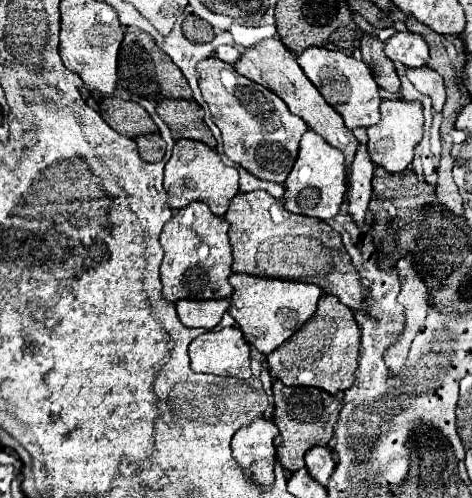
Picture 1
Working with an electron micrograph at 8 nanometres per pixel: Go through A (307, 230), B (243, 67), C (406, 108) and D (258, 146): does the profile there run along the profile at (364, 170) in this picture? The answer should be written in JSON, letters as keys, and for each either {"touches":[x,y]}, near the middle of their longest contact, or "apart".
{"A":"apart","B":{"touches":[354,156]},"C":{"touches":[369,156]},"D":"apart"}

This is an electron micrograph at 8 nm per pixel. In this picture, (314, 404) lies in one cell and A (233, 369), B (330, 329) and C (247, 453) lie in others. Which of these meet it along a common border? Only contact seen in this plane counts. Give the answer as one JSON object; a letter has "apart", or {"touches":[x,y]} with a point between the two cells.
{"A":"apart","B":{"touches":[308,386]},"C":{"touches":[275,437]}}

